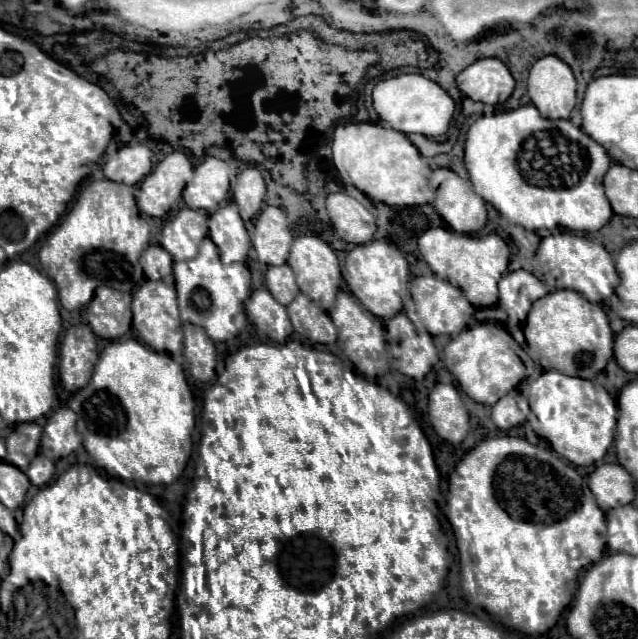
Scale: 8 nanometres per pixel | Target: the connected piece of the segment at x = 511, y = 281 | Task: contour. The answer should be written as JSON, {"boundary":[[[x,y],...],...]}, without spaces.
{"boundary":[[[525,269],[507,273],[499,281],[499,305],[507,311],[511,323],[523,323],[533,301],[547,293],[549,287]]]}

